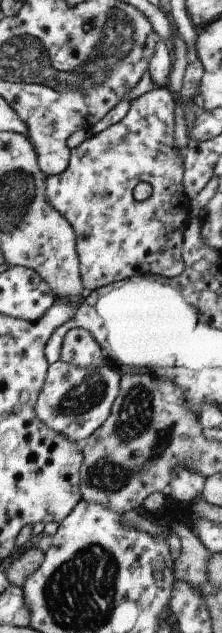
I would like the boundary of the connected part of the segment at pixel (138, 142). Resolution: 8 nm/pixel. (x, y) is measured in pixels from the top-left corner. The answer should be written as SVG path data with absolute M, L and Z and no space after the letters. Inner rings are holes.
M156 86L135 97L119 123L91 134L77 147L70 148L65 171L45 177L43 197L73 229L79 275L85 292L137 274L171 278L183 273L181 248L183 232L191 218L190 203L183 193L183 157L173 147L175 103L169 92L165 87ZM139 182L150 188L150 194L147 199L136 202L132 191Z

